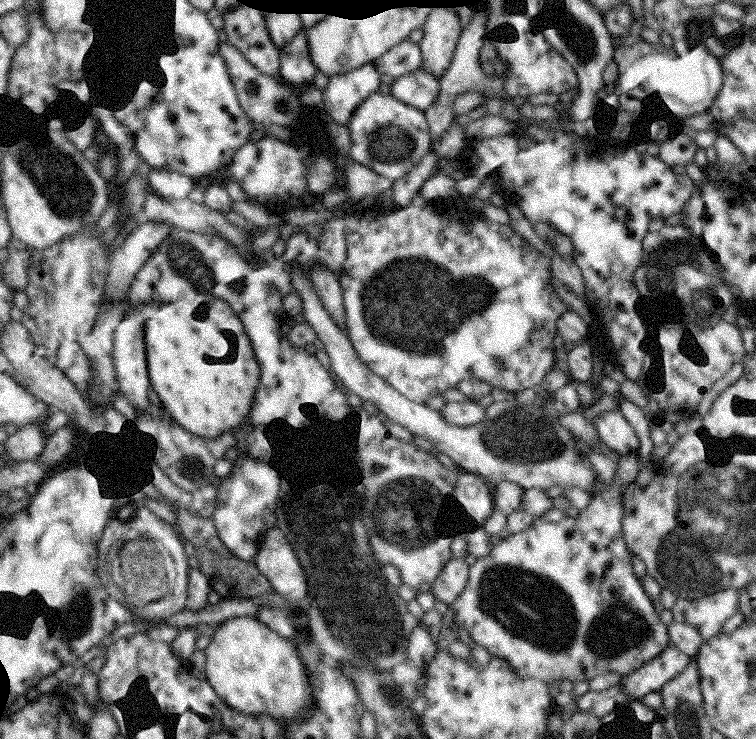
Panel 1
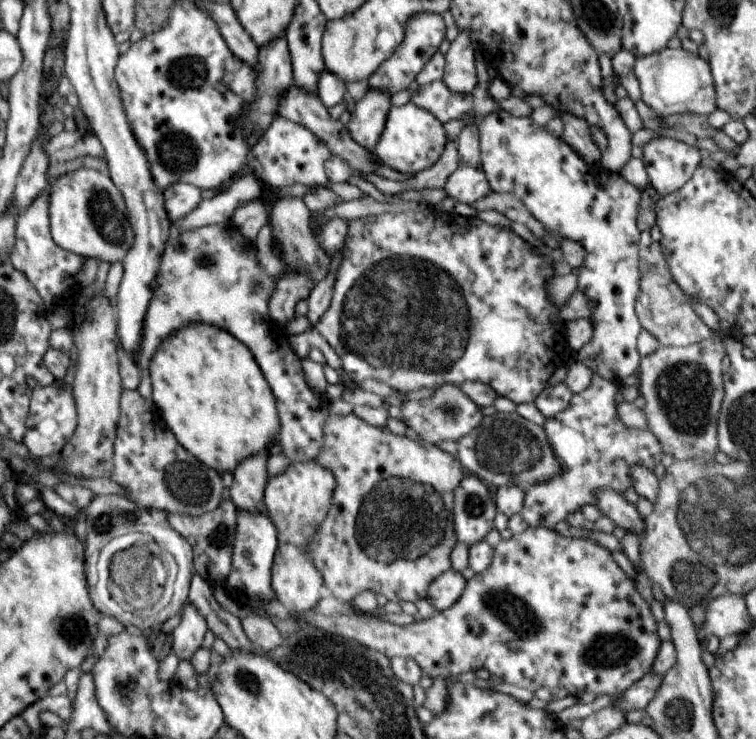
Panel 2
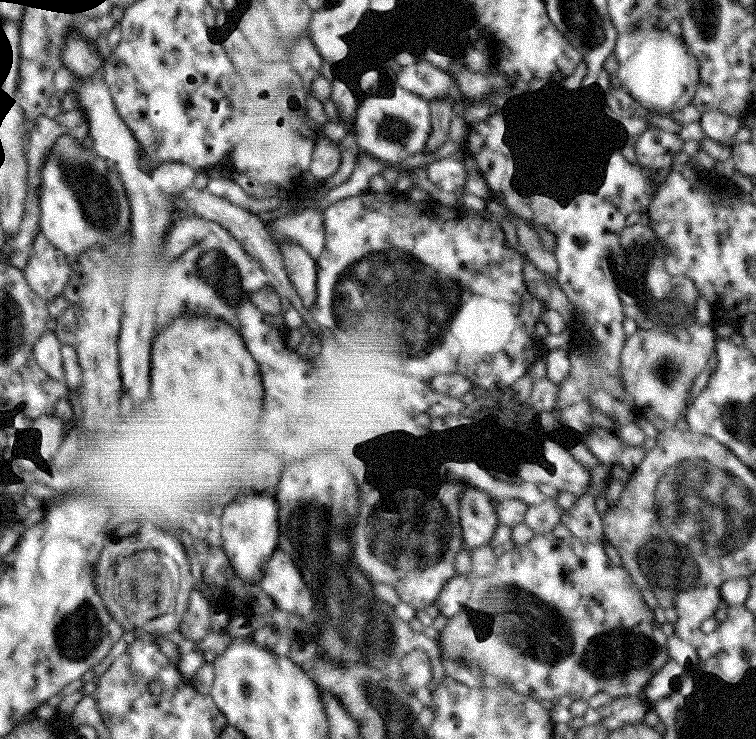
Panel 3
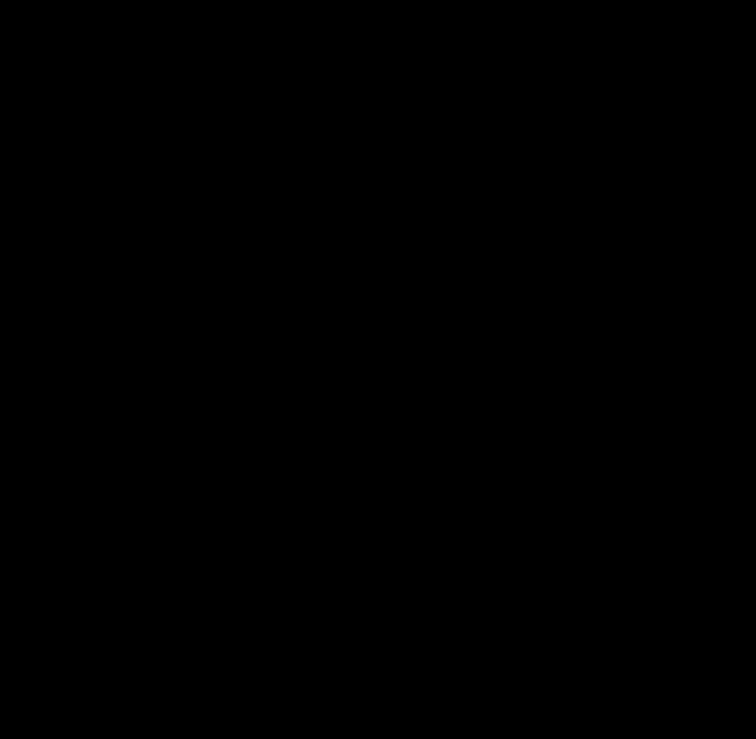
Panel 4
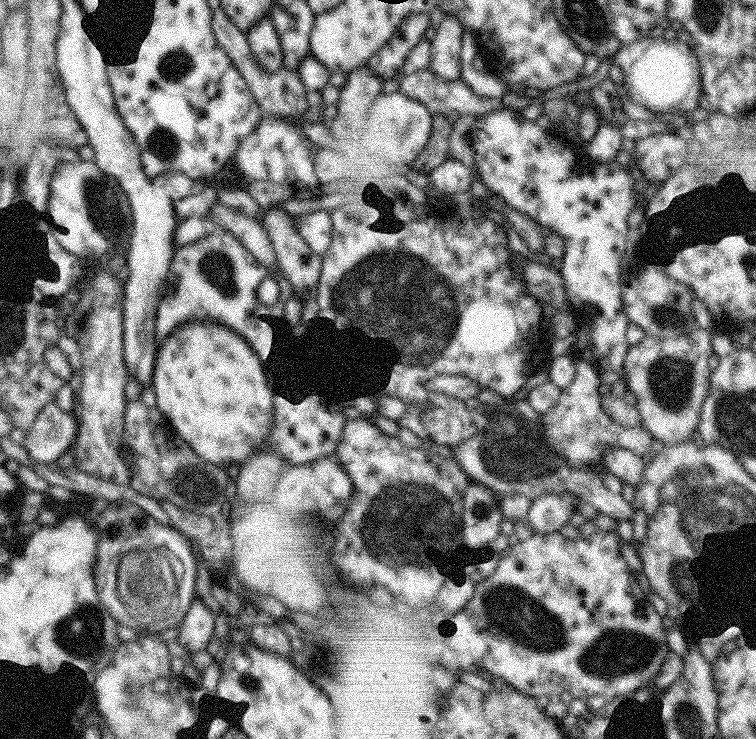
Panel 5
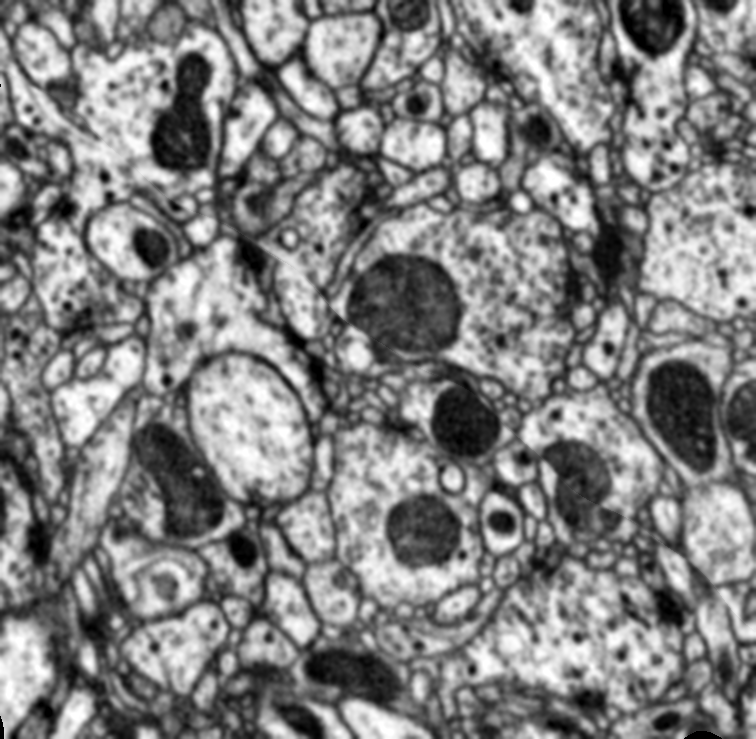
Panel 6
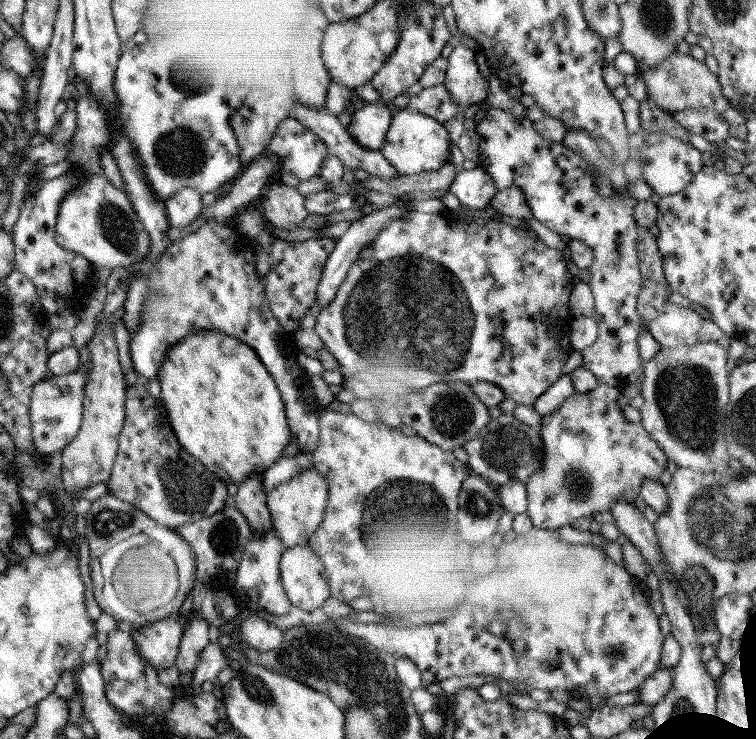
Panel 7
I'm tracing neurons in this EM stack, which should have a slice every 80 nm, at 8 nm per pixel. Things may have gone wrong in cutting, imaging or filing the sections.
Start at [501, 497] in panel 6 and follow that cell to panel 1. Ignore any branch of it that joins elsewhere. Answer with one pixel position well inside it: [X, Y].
[474, 500]

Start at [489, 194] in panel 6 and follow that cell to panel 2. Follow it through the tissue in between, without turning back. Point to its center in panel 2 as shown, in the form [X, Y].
[469, 184]

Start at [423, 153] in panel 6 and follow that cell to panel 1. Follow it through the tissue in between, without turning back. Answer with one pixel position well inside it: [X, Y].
[387, 136]

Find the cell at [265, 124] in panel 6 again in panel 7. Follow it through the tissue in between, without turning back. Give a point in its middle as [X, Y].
[271, 100]

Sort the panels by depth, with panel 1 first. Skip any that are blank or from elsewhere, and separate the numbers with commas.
1, 3, 5, 2, 7, 6

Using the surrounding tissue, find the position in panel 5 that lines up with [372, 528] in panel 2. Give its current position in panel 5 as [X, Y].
[383, 534]

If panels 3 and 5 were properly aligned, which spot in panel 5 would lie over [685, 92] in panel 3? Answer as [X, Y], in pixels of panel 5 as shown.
[686, 95]

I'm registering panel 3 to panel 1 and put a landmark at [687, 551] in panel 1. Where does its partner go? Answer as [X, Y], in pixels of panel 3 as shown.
[662, 548]

